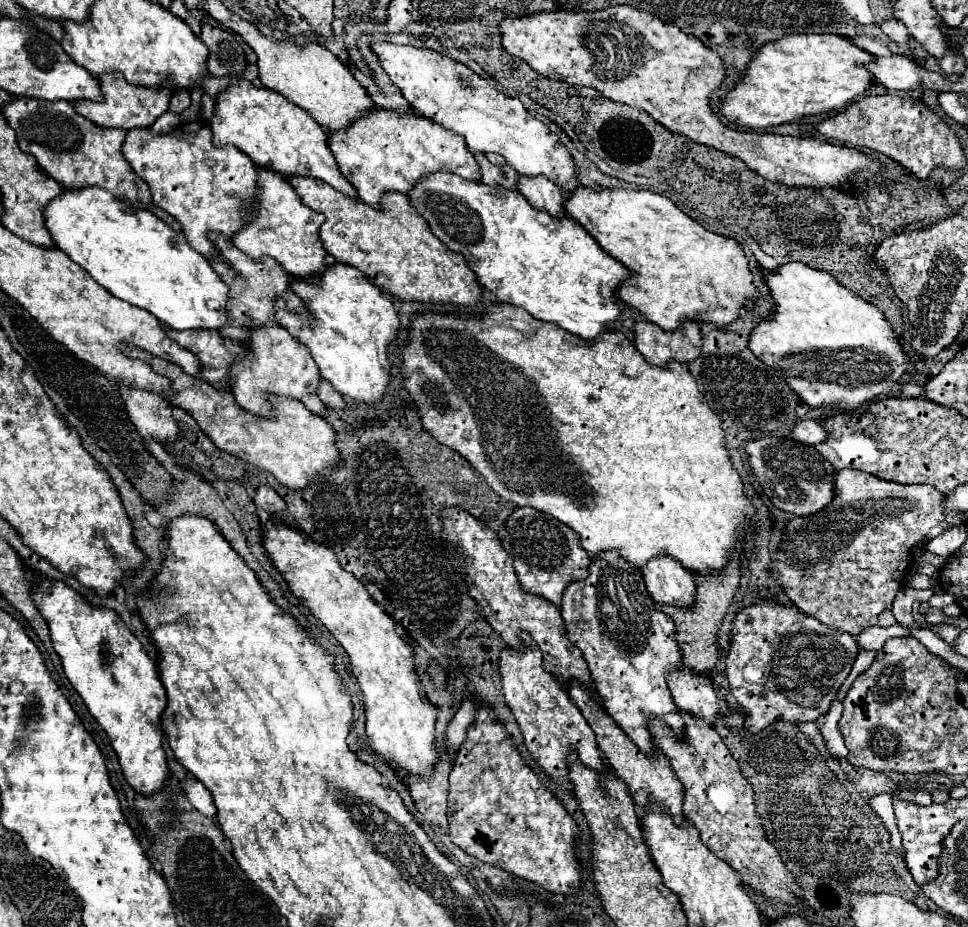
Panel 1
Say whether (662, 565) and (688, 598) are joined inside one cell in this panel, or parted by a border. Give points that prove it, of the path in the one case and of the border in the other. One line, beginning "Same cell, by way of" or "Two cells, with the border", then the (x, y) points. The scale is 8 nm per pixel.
Same cell, by way of (678, 591)

